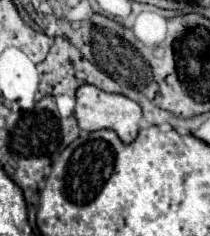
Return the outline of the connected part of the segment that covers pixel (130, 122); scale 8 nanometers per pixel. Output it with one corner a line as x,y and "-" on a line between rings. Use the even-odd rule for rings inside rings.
82,84
76,90
74,118
78,120
80,130
94,132
94,130
102,130
102,128
112,128
122,138
122,142
128,144
138,134
138,126
140,126
140,120
142,120
142,108
134,100
130,100
122,94
108,94
100,88
96,88
94,84

